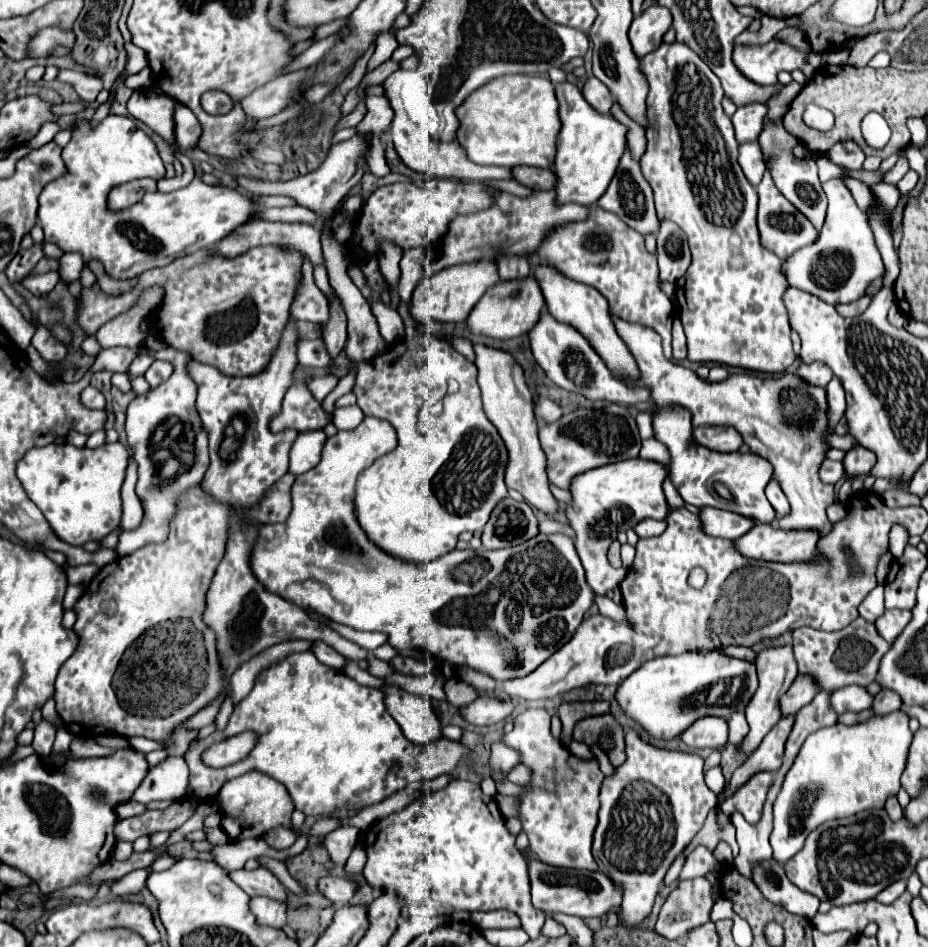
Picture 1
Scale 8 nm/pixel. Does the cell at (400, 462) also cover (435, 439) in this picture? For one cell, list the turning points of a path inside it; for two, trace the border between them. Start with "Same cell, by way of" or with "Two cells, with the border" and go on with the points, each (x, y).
Same cell, by way of (398, 459)

